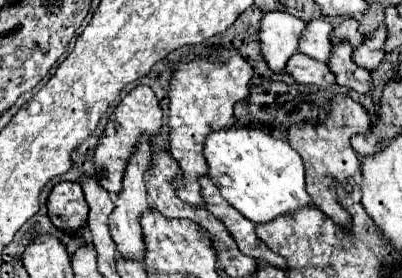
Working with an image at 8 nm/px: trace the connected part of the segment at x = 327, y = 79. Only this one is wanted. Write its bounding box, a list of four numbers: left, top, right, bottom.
[286,52,334,90]

